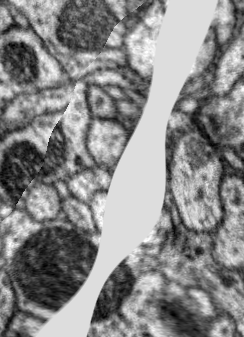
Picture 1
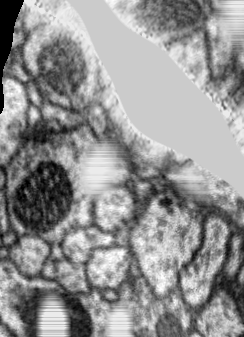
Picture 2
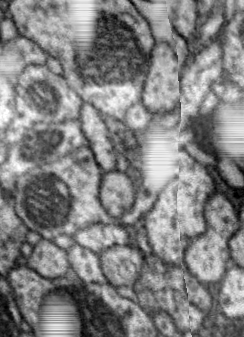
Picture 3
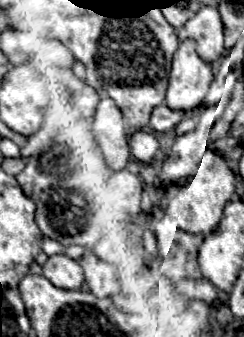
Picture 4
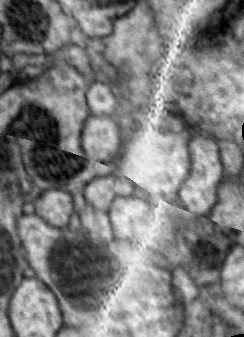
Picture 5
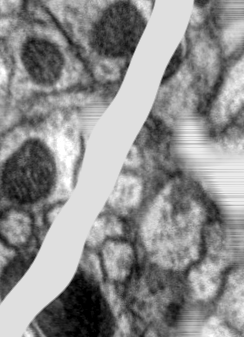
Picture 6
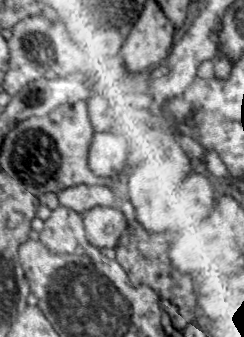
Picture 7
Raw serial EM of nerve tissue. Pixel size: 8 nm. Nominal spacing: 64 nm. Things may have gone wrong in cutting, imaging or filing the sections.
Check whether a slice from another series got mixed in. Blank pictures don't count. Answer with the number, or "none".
none

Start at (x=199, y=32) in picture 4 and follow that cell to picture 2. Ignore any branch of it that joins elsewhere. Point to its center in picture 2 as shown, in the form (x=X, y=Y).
(x=222, y=42)

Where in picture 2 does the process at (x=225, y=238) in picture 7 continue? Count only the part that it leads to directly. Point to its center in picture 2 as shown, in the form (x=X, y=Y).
(x=220, y=324)

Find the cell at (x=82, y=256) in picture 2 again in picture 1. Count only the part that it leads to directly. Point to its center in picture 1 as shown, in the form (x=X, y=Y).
(x=84, y=186)

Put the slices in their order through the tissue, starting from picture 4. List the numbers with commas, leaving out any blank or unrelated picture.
4, 3, 7, 1, 6, 5, 2

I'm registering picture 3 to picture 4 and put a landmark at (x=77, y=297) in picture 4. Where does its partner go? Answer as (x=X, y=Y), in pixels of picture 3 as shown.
(x=66, y=283)

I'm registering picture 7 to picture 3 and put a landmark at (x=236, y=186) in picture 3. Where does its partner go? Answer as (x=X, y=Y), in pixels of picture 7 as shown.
(x=217, y=169)

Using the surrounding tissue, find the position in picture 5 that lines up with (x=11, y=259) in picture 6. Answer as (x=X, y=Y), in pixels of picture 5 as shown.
(x=55, y=238)

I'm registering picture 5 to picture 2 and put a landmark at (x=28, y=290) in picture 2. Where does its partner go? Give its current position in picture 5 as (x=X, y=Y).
(x=58, y=243)

